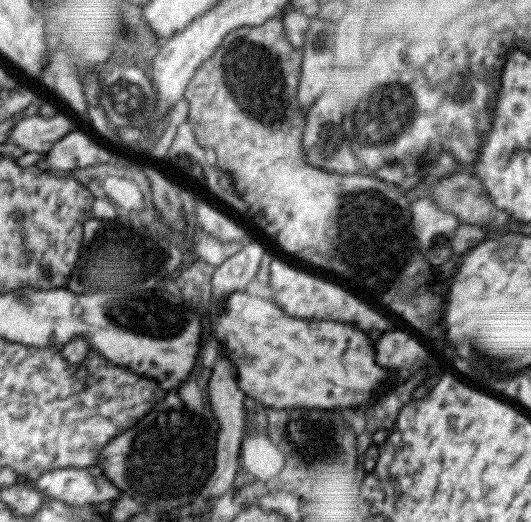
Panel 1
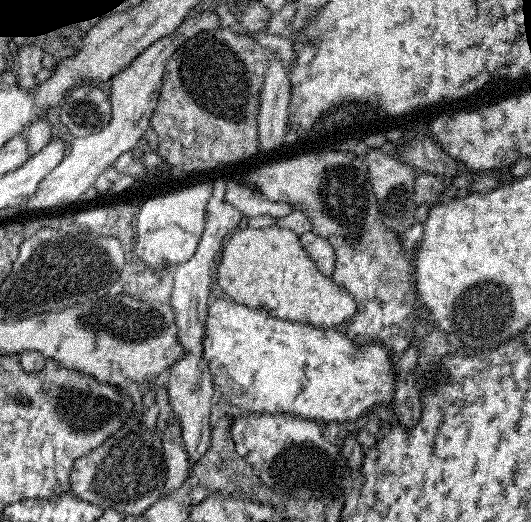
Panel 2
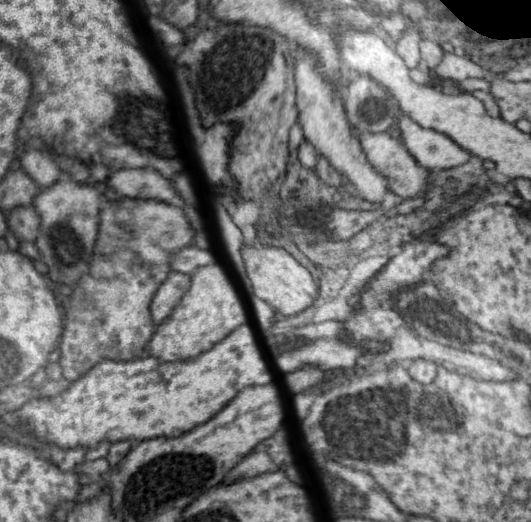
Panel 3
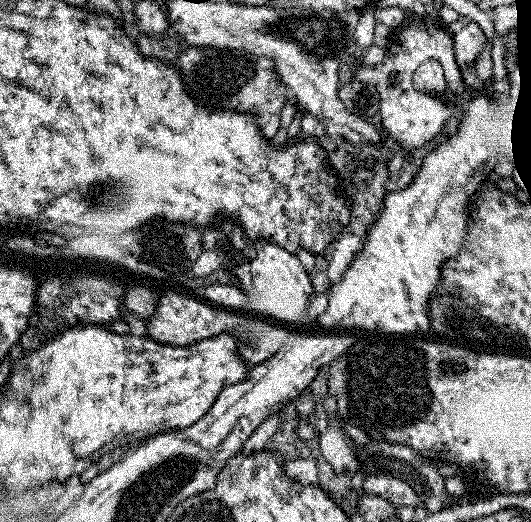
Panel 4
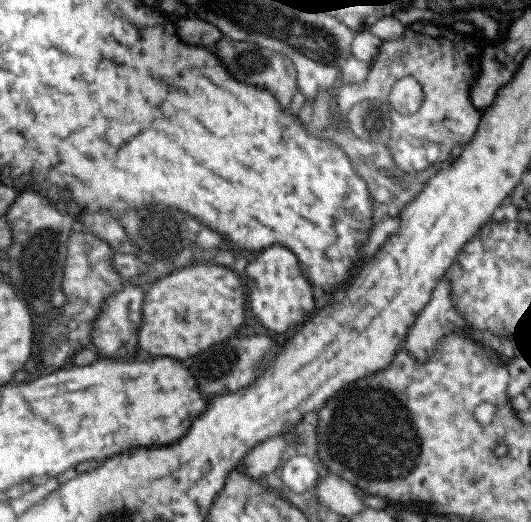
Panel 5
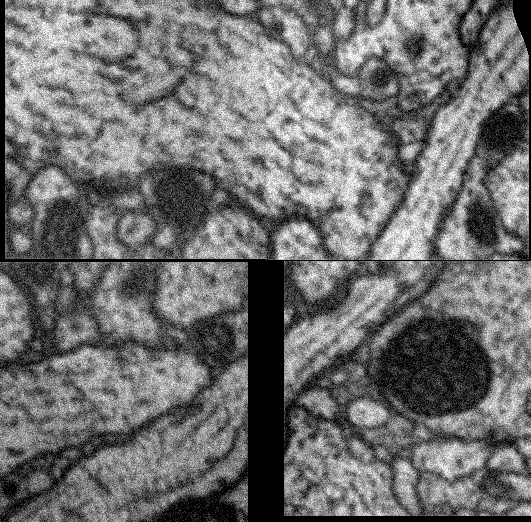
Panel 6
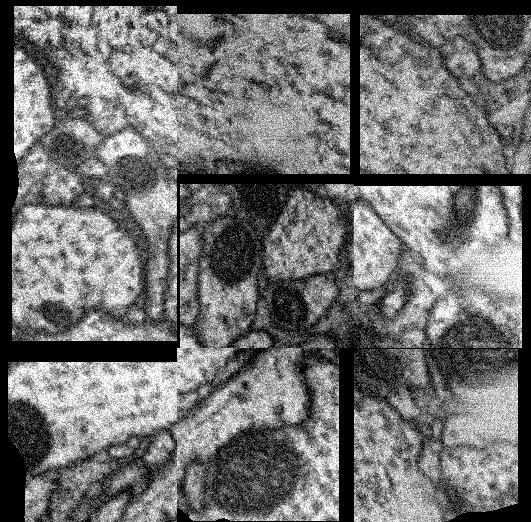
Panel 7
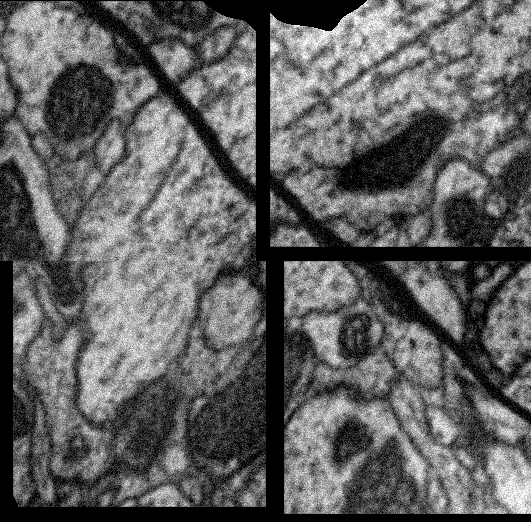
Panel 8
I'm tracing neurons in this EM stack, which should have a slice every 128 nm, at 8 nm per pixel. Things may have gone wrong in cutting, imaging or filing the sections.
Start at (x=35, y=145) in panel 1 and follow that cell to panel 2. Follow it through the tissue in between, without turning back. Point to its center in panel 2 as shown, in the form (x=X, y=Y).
(x=12, y=189)

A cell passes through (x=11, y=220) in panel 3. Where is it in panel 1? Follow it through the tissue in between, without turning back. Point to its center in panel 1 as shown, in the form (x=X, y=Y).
(x=466, y=237)

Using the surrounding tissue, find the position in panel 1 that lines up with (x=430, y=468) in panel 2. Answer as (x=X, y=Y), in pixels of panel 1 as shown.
(x=448, y=471)

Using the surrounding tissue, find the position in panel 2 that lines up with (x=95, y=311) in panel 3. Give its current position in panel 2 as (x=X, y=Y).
(x=382, y=269)

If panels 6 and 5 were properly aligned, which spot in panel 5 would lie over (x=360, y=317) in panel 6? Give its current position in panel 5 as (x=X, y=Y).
(x=318, y=370)

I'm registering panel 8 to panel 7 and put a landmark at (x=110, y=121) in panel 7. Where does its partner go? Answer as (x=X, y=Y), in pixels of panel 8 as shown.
(x=468, y=157)

